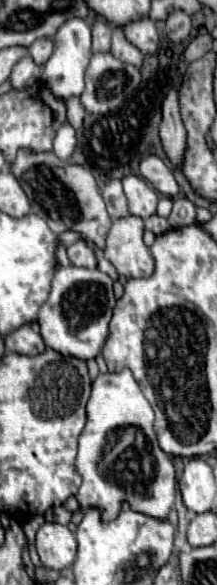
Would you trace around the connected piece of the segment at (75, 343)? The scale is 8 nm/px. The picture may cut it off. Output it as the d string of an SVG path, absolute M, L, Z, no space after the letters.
M67 266L57 268L51 294L47 302L39 310L39 328L45 344L59 354L73 356L79 360L91 360L95 358L107 336L109 336L109 322L115 308L115 296L113 296L113 280L97 270L97 268L79 268L79 266Z

